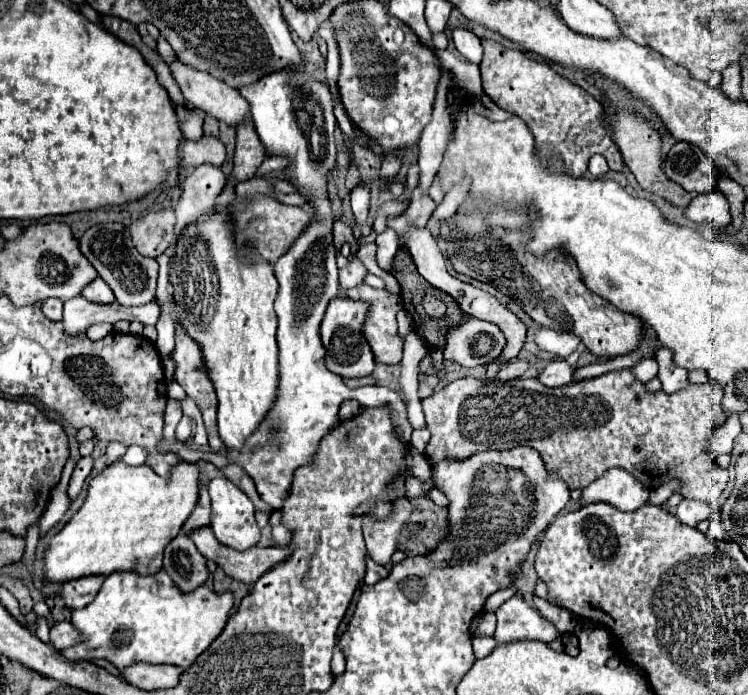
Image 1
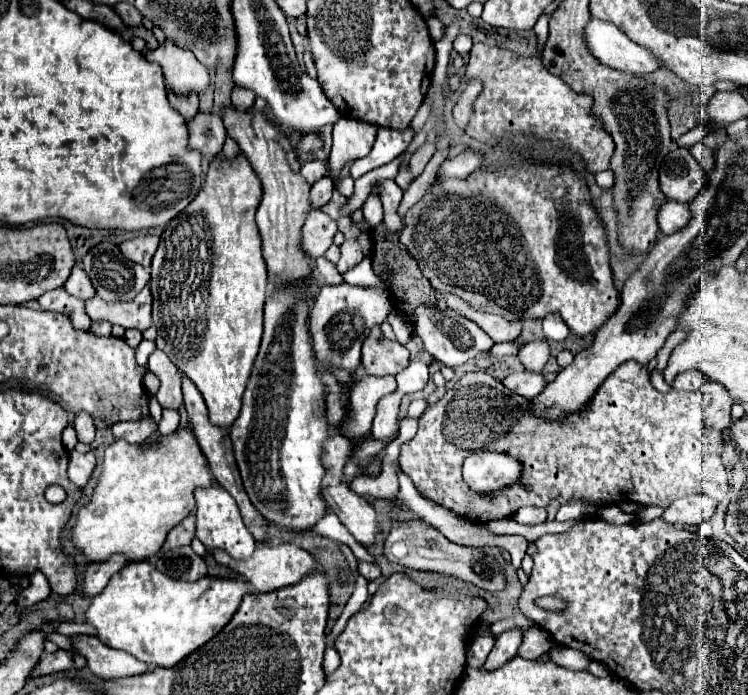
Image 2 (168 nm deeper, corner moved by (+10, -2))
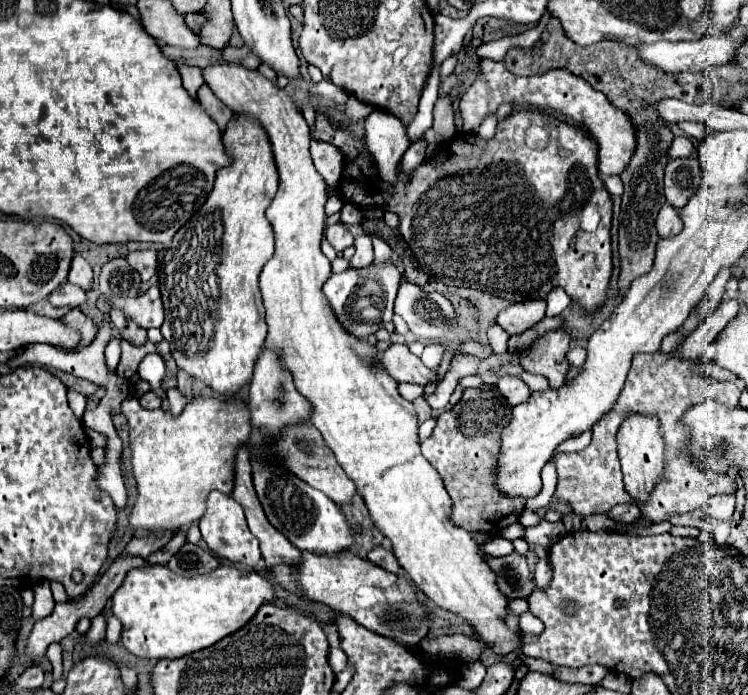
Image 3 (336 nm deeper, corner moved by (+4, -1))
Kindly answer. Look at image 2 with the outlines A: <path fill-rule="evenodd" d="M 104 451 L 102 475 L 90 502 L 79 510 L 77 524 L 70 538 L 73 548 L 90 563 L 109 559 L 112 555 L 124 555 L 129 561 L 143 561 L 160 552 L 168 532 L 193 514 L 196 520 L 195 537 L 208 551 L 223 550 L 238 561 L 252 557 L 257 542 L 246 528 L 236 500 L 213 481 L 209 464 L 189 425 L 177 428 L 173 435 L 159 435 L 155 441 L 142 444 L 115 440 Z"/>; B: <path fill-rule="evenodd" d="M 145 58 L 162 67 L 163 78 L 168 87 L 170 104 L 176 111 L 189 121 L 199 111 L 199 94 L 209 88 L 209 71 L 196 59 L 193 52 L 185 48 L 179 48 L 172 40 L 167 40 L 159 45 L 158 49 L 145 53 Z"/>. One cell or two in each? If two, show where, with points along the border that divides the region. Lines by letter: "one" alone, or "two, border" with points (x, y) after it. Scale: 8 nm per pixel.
A: two, border (214, 482), (209, 486), (199, 487), (193, 493), (194, 513)
B: two, border (168, 90), (170, 89), (179, 94), (193, 91), (197, 95)

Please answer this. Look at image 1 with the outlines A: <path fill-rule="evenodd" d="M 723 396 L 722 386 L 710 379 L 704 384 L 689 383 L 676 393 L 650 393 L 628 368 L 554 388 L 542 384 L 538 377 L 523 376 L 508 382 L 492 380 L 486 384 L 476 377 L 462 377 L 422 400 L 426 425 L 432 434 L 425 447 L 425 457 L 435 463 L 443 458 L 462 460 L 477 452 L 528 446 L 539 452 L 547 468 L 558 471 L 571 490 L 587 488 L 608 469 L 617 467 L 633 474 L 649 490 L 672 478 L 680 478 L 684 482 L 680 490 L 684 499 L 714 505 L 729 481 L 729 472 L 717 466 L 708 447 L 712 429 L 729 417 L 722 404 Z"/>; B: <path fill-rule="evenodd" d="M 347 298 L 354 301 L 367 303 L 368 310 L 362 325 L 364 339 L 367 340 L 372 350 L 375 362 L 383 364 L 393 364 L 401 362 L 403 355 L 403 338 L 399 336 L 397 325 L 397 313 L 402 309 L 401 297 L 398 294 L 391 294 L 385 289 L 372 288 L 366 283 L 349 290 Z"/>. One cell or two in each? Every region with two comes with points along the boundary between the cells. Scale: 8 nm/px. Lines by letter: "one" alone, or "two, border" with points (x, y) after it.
A: one
B: one

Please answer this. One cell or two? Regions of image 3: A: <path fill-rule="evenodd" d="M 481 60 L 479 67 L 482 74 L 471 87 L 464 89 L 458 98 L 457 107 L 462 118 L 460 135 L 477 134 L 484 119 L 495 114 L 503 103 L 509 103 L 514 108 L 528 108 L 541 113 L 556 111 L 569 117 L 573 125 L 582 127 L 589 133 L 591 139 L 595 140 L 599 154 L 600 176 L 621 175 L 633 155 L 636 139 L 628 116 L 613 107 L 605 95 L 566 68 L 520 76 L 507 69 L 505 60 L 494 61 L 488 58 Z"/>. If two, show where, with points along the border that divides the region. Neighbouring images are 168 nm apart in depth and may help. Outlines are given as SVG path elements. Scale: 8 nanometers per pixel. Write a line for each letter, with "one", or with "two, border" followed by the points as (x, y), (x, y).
A: one

